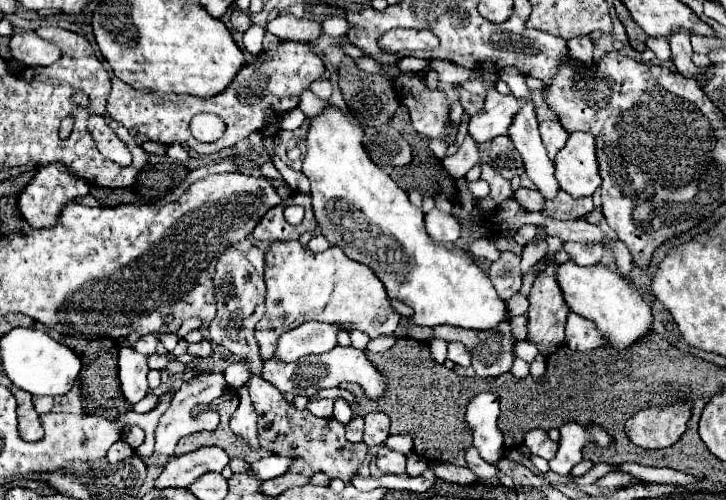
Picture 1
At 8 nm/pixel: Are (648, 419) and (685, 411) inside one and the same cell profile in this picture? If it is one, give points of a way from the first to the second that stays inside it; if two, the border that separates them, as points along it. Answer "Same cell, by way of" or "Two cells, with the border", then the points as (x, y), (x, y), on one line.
Same cell, by way of (666, 416)

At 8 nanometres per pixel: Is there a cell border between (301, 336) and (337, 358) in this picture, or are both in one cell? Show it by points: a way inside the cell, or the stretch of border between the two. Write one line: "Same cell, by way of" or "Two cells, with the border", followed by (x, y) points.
Two cells, with the border (273, 356), (286, 363), (295, 362), (295, 360), (311, 354), (317, 355), (330, 352), (338, 345)

